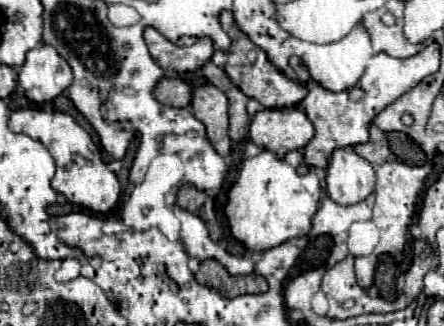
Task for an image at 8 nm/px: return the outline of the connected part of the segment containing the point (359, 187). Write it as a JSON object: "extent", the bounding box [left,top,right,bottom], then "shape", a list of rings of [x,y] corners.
{"extent":[325,147,375,203],"shape":[[[343,147],[331,153],[325,183],[327,195],[335,203],[359,203],[373,191],[375,171],[369,161]]]}

